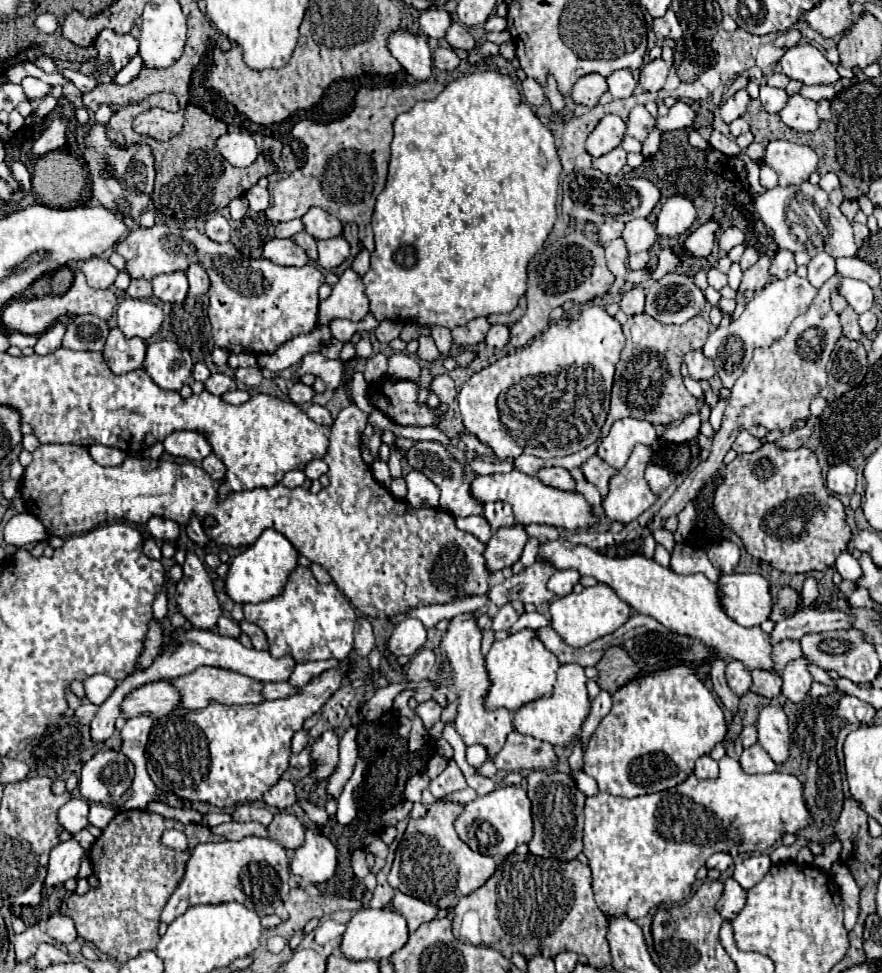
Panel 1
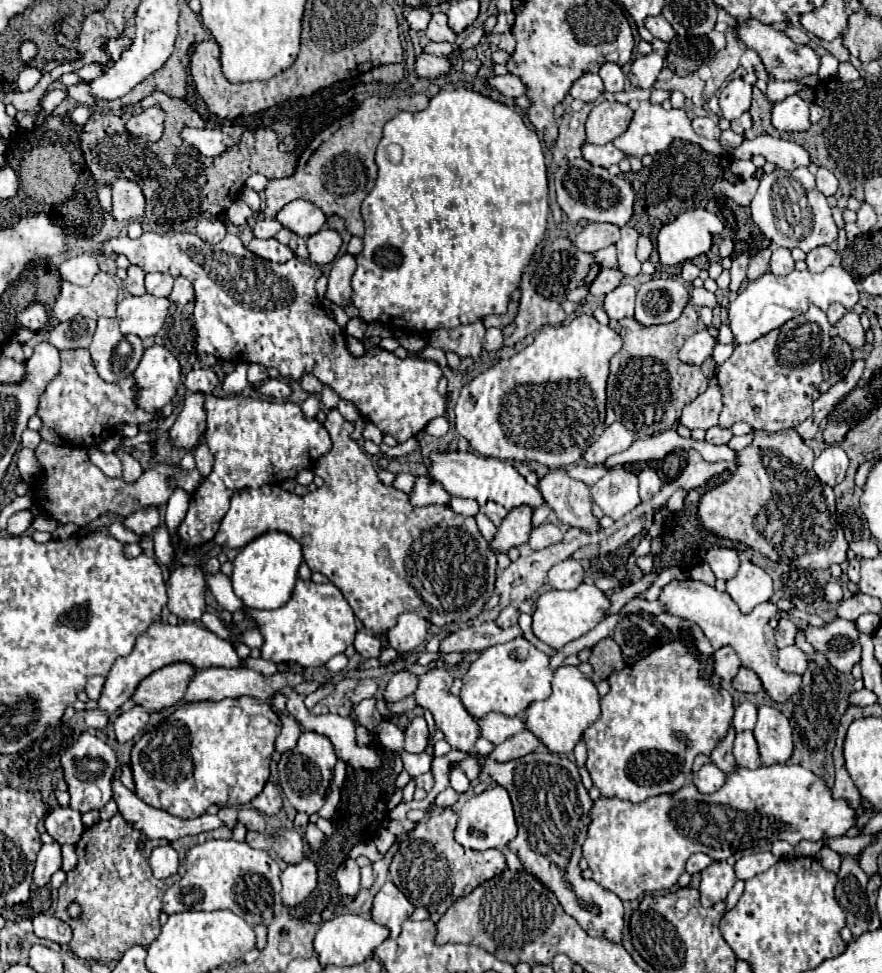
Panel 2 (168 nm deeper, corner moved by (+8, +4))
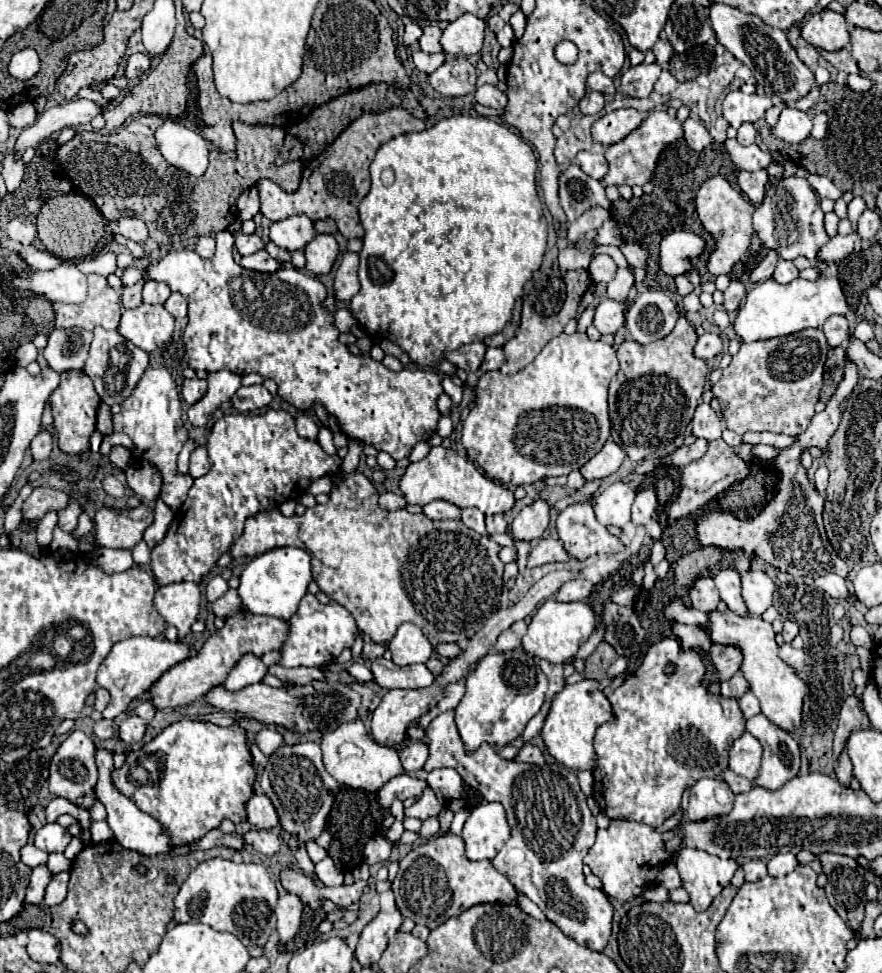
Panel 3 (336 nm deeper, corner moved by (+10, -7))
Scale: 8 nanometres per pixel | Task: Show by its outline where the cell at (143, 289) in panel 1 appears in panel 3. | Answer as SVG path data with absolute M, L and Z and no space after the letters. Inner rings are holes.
M140 280L138 284L122 290L122 304L124 304L124 308L136 308L136 306L142 304L142 286L144 286L144 280Z

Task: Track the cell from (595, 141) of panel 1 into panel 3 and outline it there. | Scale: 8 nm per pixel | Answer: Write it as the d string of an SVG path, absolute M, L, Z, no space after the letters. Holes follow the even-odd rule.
M622 108L614 110L610 114L604 114L594 126L592 126L592 138L596 142L602 142L604 146L616 144L622 138L626 138L630 132L634 132L642 124L642 114L634 108Z

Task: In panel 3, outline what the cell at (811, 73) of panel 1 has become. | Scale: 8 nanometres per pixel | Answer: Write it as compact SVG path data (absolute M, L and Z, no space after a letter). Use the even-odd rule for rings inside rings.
M716 2L710 4L710 24L718 42L728 52L732 52L736 60L740 60L752 70L760 90L768 92L772 88L776 96L780 96L786 104L792 104L804 98L814 86L812 70L796 56L796 50L790 46L782 30L764 24L762 20L758 20L758 16L750 16L746 12L740 12L734 6L716 4Z

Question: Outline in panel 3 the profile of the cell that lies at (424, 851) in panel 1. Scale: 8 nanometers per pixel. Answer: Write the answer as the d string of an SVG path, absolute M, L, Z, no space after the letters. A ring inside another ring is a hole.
M440 834L408 852L408 856L400 860L398 876L392 882L392 892L402 916L412 918L416 924L424 924L430 930L476 904L518 904L518 892L510 880L494 870L490 860L468 860L464 856L464 840L454 834Z

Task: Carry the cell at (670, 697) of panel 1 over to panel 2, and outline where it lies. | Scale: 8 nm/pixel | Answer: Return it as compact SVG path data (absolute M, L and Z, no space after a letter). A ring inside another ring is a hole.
M686 637L666 643L654 649L648 657L640 659L632 667L626 667L614 675L610 675L608 695L600 701L600 717L584 731L584 743L588 747L588 761L586 769L592 777L594 787L604 797L618 797L640 803L652 795L674 793L686 785L694 757L710 751L716 743L726 735L734 705L728 693L712 687L710 681L700 679L698 675L698 661L694 655L688 653Z

